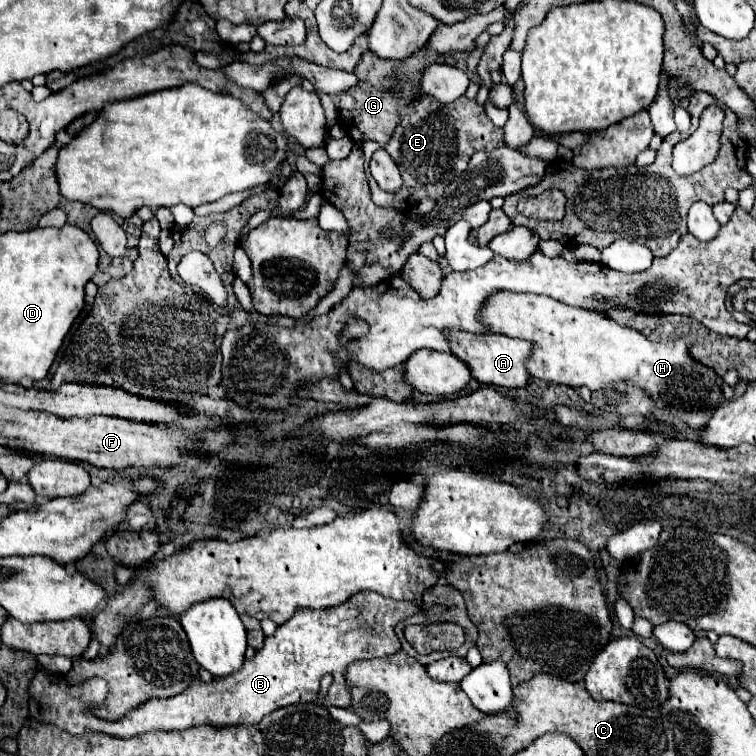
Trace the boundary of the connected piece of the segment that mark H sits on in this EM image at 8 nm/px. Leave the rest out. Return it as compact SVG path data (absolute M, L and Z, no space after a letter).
M499 292L497 296L491 296L481 312L483 324L487 324L493 332L513 336L513 338L525 338L533 342L533 356L527 362L527 368L531 376L549 380L555 384L565 384L571 388L589 388L593 392L599 392L607 386L615 386L619 382L633 384L641 388L649 398L665 402L671 410L713 410L723 402L723 392L719 384L717 372L713 368L697 362L687 346L687 340L665 340L665 342L651 342L641 332L621 326L615 320L607 320L607 316L587 312L581 308L573 308L567 304L561 304L549 296L539 294L513 294L513 292Z

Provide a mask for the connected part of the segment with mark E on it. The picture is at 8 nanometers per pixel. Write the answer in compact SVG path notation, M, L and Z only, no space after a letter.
M419 96L409 106L403 108L399 124L387 144L383 146L377 142L363 144L365 166L369 164L371 154L377 148L385 148L389 156L395 160L395 164L399 166L403 176L403 188L395 194L389 194L383 192L367 172L373 202L383 208L409 210L417 206L417 202L421 202L423 198L439 200L445 194L449 182L455 180L467 168L473 152L495 150L499 146L505 146L503 128L497 128L489 120L489 116L485 114L485 106L481 106L477 100L469 100L467 96L463 96L451 104L441 104L433 96Z

